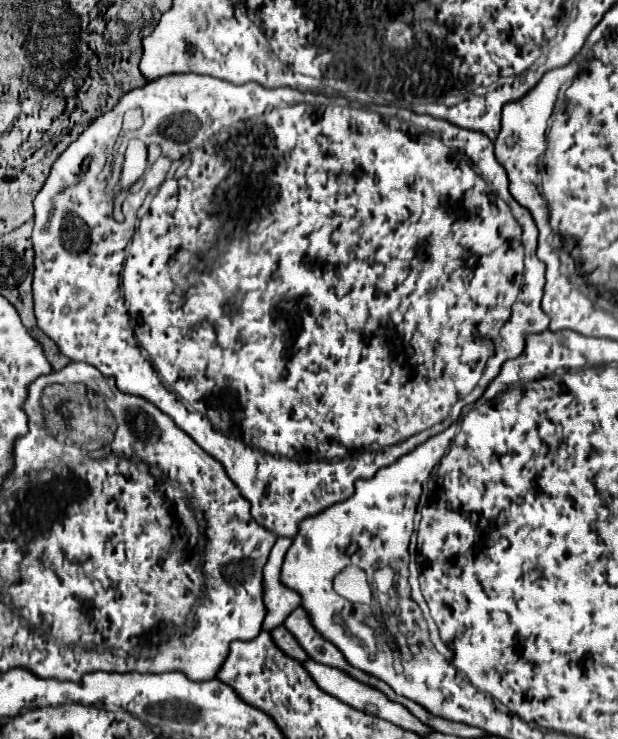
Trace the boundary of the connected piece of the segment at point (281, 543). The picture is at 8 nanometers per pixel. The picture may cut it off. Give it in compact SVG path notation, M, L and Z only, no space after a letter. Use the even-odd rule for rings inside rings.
M278 538L268 562L264 566L264 606L266 606L266 618L262 624L262 630L272 630L284 622L284 616L288 616L294 608L300 606L300 596L292 590L282 588L280 584L280 568L286 550L290 548L292 538Z

